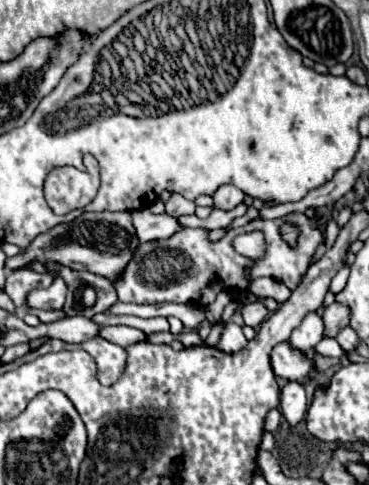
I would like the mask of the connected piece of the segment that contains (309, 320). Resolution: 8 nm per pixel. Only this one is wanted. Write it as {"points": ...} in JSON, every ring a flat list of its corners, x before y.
{"points":[[309,312,301,324,293,330,289,342,291,346,297,346,297,350,307,352,309,348,315,348,315,344,323,338,325,334,325,322,317,312]]}

